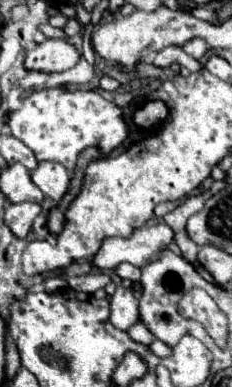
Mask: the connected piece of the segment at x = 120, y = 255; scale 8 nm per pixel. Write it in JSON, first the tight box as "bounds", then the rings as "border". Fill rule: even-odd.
{"bounds":[93,220,174,269],"border":[[[162,220],[145,225],[133,231],[131,237],[109,237],[103,241],[99,253],[93,257],[93,265],[101,269],[115,269],[119,263],[127,261],[135,267],[143,267],[153,259],[161,257],[161,251],[168,248],[174,233]]]}

